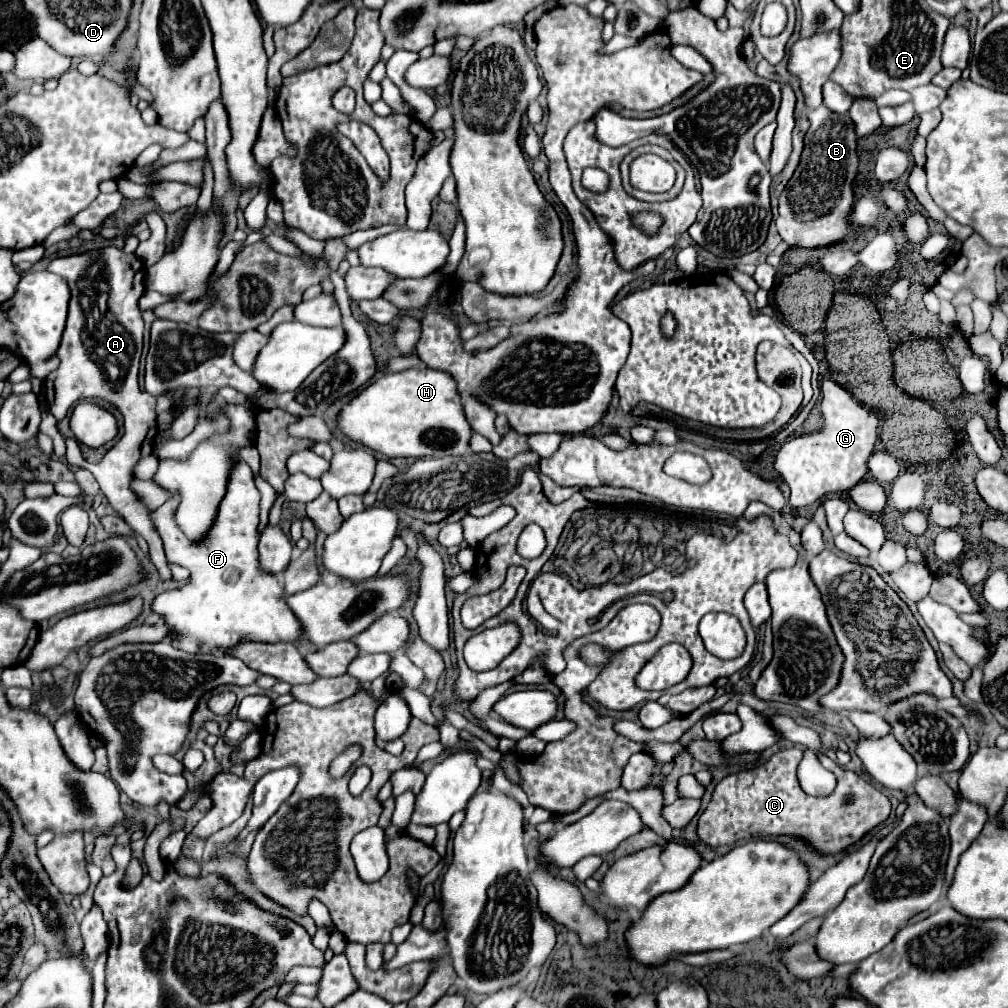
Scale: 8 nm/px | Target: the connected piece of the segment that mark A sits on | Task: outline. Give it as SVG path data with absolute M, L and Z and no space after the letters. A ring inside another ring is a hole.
M109 246L85 254L75 254L67 258L55 258L49 268L63 276L71 288L69 316L63 332L57 357L60 365L53 374L45 378L44 397L49 412L63 420L69 414L69 408L81 400L97 398L99 402L109 402L125 418L125 434L107 450L105 458L99 464L89 464L79 450L75 438L67 438L67 462L77 468L89 470L109 504L125 518L125 522L145 538L149 544L151 562L157 566L163 580L171 580L171 572L165 562L163 542L151 524L151 510L147 504L133 492L131 482L135 480L135 466L143 456L149 456L155 448L157 422L155 422L155 404L157 398L139 390L137 372L143 346L143 316L139 308L139 298L145 292L145 270L135 254L125 254L121 248ZM121 314L121 320L119 320Z

